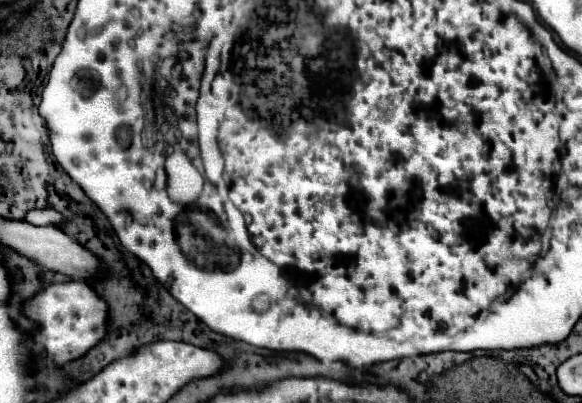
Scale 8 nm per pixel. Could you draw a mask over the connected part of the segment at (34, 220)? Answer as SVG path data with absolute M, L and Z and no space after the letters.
M32 209L26 213L26 221L32 223L32 225L54 225L54 227L60 227L66 223L66 217L56 211L56 209Z

